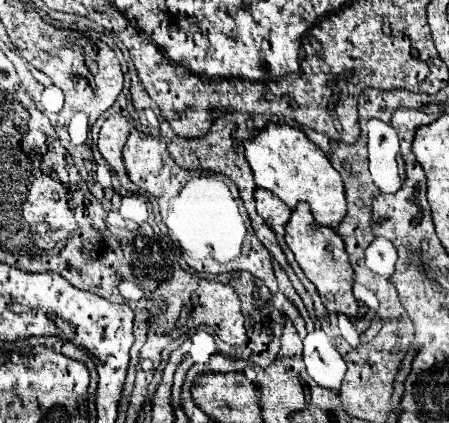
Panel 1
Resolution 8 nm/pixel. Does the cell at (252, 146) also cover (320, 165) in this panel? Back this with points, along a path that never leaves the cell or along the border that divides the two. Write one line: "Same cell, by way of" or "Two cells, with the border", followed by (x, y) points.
Same cell, by way of (297, 181)

